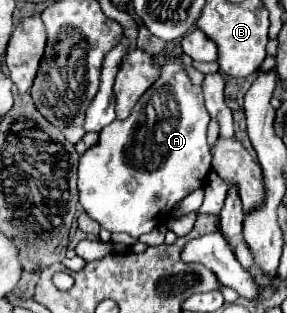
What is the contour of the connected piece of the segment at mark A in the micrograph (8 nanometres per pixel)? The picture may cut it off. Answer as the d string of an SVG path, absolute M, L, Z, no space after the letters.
M161 49L153 53L153 61L159 65L159 79L147 89L137 101L131 115L123 121L113 121L101 129L99 141L89 147L79 159L79 203L85 213L95 219L103 229L115 233L123 231L131 237L153 231L163 225L173 207L187 197L191 191L205 187L207 173L211 169L211 151L207 145L207 123L209 113L201 97L201 87L193 85L187 77L181 57L171 49Z

